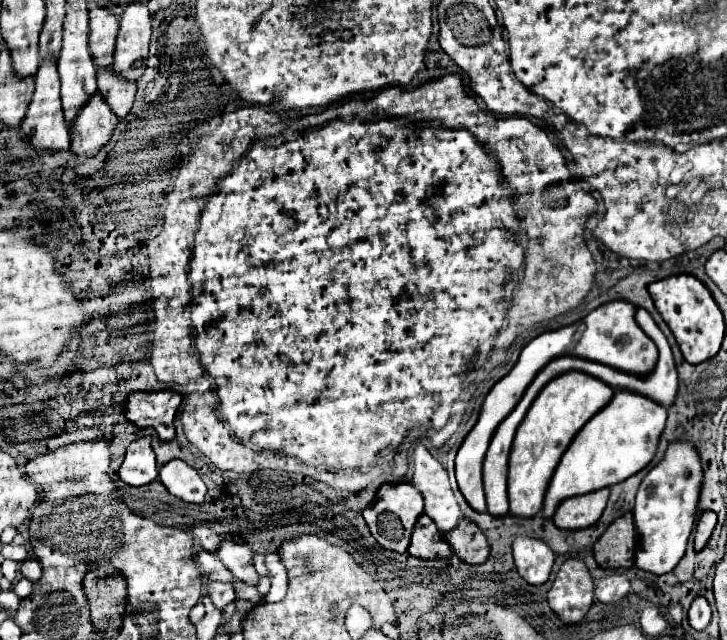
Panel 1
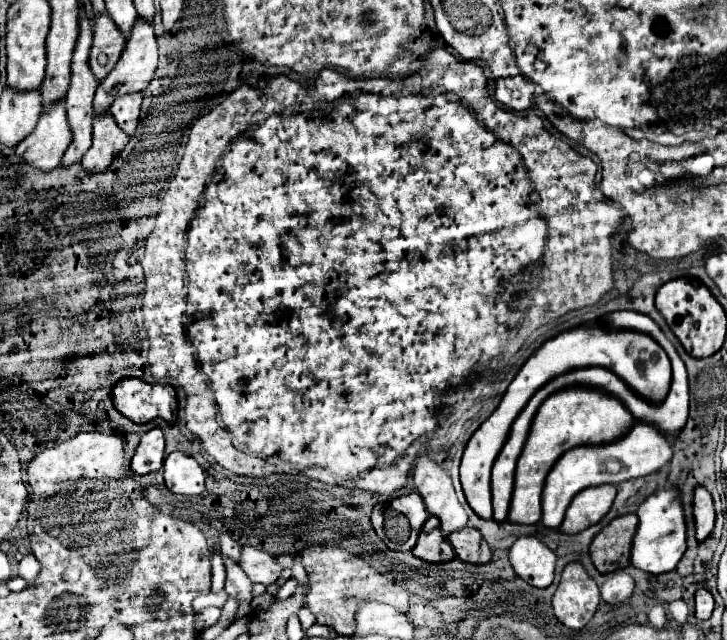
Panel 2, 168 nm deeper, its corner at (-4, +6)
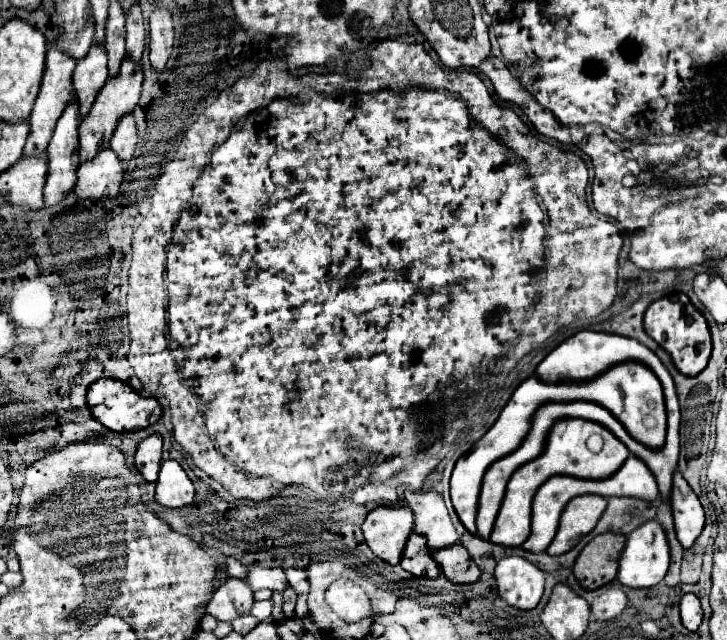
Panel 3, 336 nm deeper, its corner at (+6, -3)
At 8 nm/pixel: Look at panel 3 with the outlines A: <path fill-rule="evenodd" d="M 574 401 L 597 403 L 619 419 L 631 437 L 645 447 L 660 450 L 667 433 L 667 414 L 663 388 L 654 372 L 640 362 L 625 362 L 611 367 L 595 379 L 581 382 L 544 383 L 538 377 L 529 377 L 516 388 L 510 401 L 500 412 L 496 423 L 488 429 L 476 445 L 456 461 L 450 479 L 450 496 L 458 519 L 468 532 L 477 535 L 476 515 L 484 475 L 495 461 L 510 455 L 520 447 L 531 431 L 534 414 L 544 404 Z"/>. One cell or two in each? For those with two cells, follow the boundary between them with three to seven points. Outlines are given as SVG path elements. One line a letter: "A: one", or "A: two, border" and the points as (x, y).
A: one

